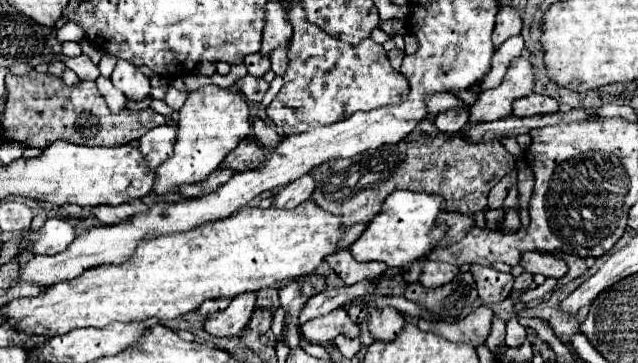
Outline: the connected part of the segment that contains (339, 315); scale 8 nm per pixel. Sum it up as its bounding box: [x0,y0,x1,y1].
[300,309,360,343]

